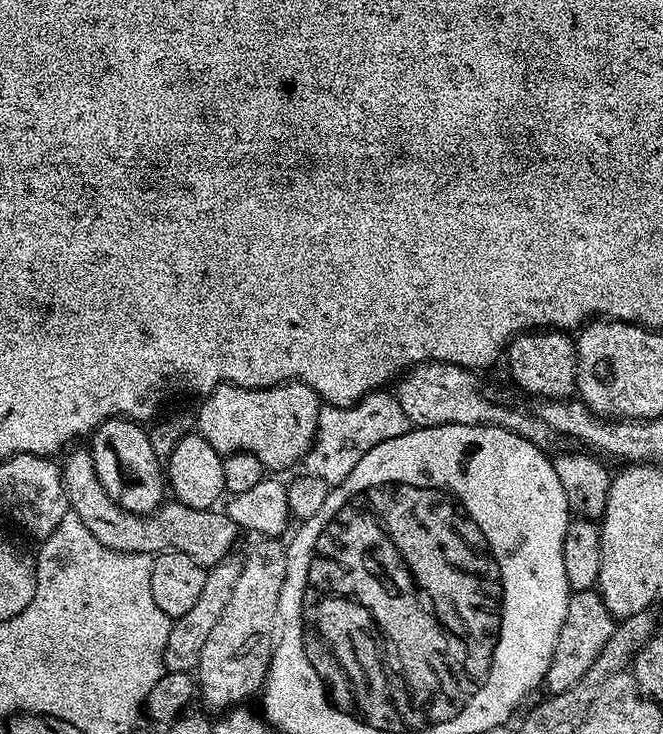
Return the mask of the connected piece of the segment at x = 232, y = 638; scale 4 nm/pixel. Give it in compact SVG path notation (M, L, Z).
M260 538L257 544L243 557L242 574L234 586L234 595L222 610L222 618L214 625L214 630L206 638L206 646L202 646L202 658L198 669L198 696L204 699L205 709L213 708L216 714L229 708L235 708L248 702L252 695L259 693L268 679L268 667L272 661L272 649L278 636L278 613L282 582L286 582L286 558L288 549L280 538Z

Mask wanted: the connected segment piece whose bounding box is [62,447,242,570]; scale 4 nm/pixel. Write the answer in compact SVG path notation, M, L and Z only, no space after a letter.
M87 447L75 448L62 460L68 502L71 511L106 547L116 552L181 552L194 558L194 562L198 562L206 570L233 555L232 547L235 546L236 539L242 536L242 529L223 511L191 508L179 502L165 502L149 516L139 516L122 510L122 506L115 504L110 494L106 494L102 482L98 482L91 451Z

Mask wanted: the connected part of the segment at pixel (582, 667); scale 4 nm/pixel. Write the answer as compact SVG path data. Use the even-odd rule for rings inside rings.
M599 591L572 592L568 597L566 622L562 622L562 630L558 634L558 642L554 646L554 654L550 666L544 675L543 687L549 693L570 690L590 666L594 666L594 658L602 654L602 646L606 646L610 634L614 634L617 621L606 610L606 602L602 602Z

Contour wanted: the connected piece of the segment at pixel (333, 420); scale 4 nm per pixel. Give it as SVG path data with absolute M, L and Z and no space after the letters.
M388 390L372 392L348 408L324 404L318 414L316 441L302 461L303 471L322 478L331 486L341 484L350 474L350 470L354 470L354 466L358 466L358 462L362 462L362 458L366 458L366 454L374 450L374 446L390 438L398 438L409 430L406 410L402 410L395 395Z

